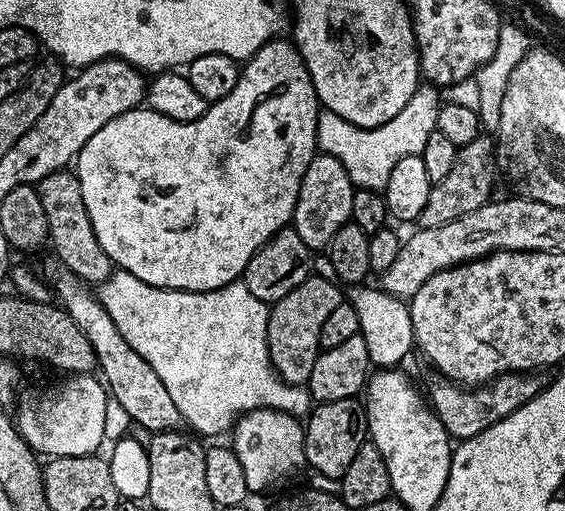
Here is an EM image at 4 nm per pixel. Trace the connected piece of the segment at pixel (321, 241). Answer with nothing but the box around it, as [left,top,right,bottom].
[291,152,355,251]

